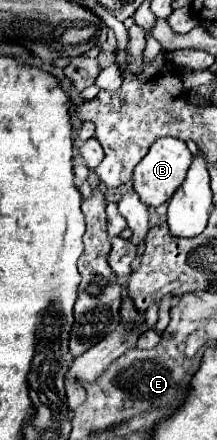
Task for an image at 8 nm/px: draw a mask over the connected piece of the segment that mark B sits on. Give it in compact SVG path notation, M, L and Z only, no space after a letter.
M160 137L152 143L148 155L140 161L140 165L134 169L134 191L142 197L142 201L150 207L158 207L164 201L172 197L172 193L178 189L178 185L184 181L186 171L192 163L192 153L188 151L186 143L174 137Z

